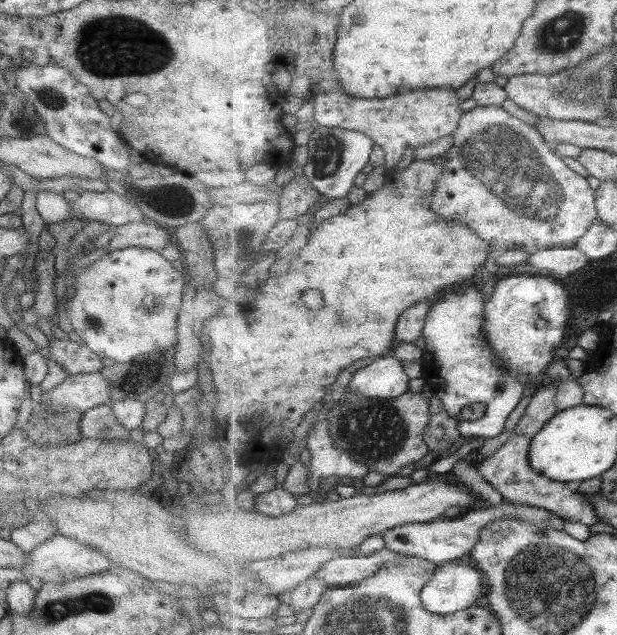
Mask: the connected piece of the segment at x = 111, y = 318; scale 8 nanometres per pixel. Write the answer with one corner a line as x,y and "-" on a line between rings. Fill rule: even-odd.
129,246
107,253
91,266
77,272
75,295
69,301
68,318
73,331
83,339
92,352
106,356
115,362
128,363
135,357
168,350
178,340
177,322
182,307
184,287
187,284
185,272
173,268
172,262
165,260
155,250

